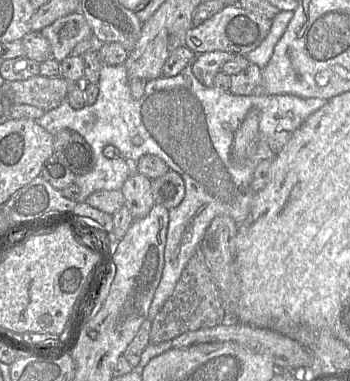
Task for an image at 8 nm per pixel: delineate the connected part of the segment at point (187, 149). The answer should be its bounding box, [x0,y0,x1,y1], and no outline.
[34,64,326,321]

